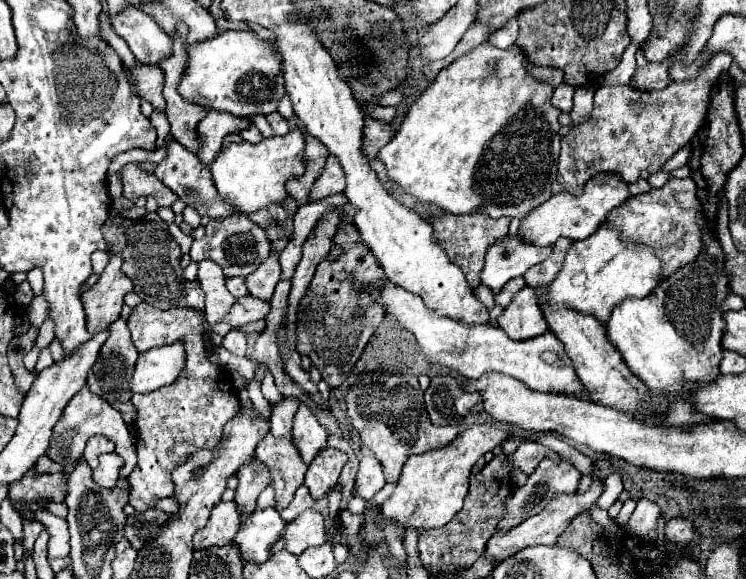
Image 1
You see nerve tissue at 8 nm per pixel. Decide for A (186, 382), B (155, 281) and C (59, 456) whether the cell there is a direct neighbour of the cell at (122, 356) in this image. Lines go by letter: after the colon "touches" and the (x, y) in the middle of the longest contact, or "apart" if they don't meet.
A: touches (131, 338)
B: apart
C: touches (98, 396)

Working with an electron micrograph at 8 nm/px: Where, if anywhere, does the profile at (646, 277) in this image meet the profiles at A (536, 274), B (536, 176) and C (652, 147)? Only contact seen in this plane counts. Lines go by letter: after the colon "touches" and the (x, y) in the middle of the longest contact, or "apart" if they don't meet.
A: touches (562, 264)
B: apart
C: apart

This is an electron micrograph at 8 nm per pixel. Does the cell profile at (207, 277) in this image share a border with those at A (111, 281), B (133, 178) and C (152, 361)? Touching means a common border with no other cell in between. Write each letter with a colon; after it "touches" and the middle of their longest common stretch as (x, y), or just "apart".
A: apart
B: apart
C: apart

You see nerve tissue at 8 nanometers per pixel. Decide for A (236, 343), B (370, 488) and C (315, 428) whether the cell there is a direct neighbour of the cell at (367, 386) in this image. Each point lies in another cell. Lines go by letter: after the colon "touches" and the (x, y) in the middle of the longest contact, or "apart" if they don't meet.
A: apart
B: touches (380, 463)
C: apart

